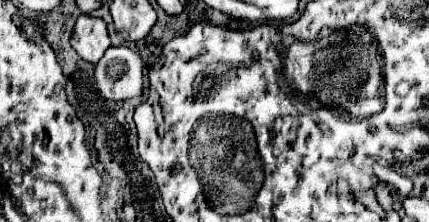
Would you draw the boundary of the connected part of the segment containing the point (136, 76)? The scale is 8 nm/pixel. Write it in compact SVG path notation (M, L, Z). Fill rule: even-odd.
M109 48L97 62L95 78L107 100L121 102L137 98L143 92L143 60L131 48Z

